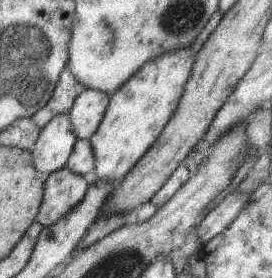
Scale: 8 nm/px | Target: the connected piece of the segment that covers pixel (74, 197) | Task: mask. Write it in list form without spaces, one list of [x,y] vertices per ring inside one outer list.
[[[65,166],[44,177],[43,197],[35,220],[42,227],[52,226],[77,205],[88,184],[81,174],[74,174]]]

